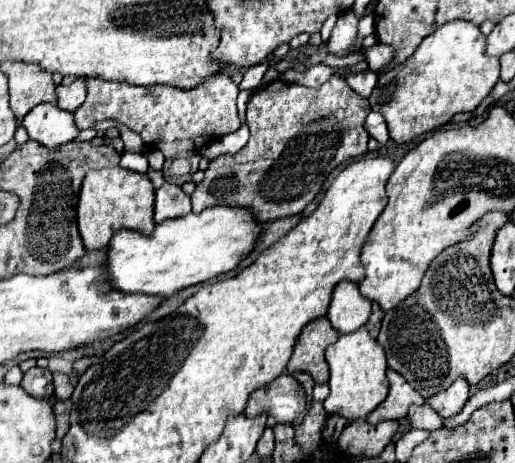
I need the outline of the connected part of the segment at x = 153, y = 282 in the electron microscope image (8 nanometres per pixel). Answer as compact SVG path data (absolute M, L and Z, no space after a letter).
M209 207L201 213L189 213L183 219L167 219L155 225L153 233L145 235L131 229L113 233L107 257L101 263L103 275L97 285L109 285L123 293L141 293L151 297L171 297L177 291L213 279L239 265L239 261L253 249L255 239L263 231L261 223L253 223L249 211L243 207Z

